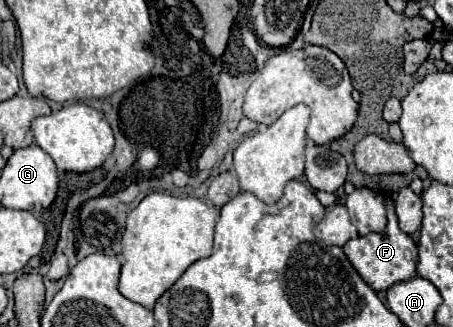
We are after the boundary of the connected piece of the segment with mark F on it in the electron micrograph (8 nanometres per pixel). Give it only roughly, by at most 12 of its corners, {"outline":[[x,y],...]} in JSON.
{"outline":[[395,202],[387,228],[343,246],[375,292],[413,278],[417,244],[401,232]]}

